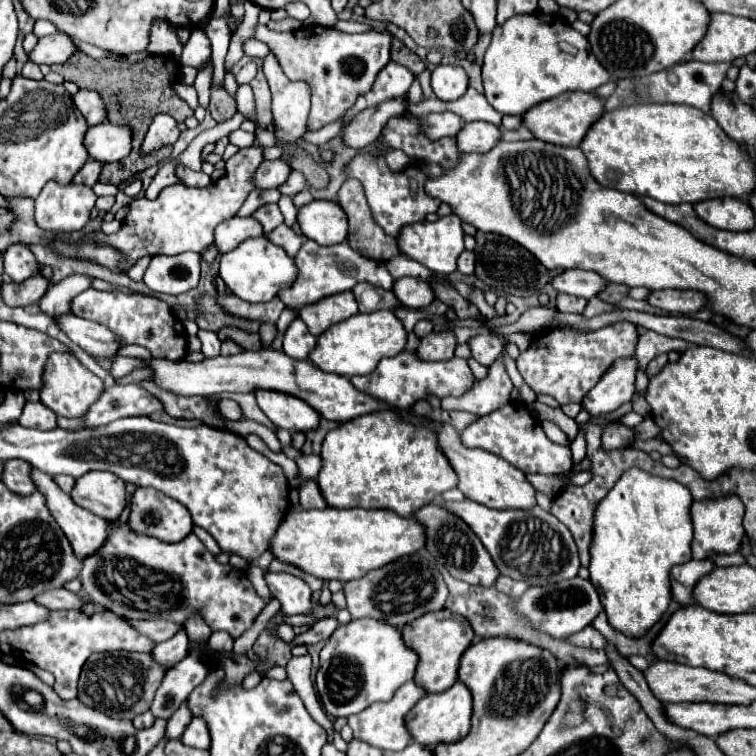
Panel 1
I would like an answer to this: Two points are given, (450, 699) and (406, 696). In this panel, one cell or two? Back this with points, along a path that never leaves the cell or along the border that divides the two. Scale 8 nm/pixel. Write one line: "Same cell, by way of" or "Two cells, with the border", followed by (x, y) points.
Two cells, with the border (412, 742), (412, 738), (408, 737), (407, 729), (404, 727), (404, 717), (426, 693)

